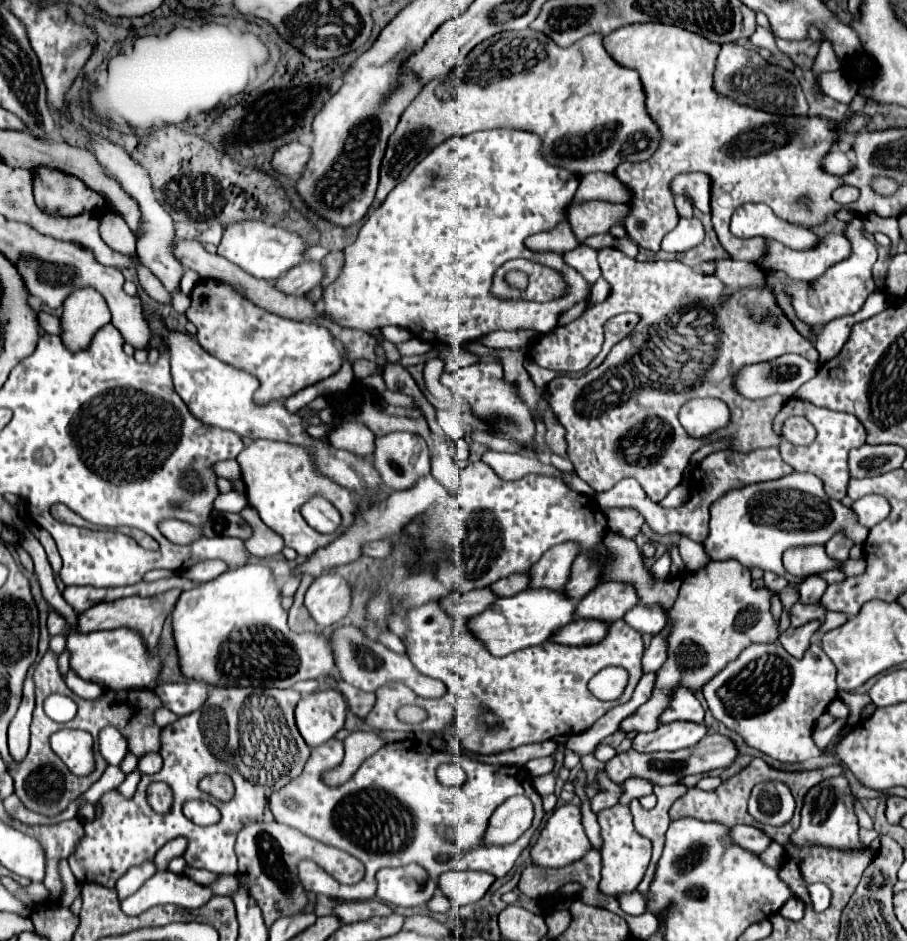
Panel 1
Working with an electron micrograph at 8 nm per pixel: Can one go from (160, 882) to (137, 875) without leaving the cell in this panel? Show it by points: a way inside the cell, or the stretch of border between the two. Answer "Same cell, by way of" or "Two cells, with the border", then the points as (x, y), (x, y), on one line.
Two cells, with the border (121, 901), (124, 898), (127, 898), (128, 896), (135, 894), (157, 871)

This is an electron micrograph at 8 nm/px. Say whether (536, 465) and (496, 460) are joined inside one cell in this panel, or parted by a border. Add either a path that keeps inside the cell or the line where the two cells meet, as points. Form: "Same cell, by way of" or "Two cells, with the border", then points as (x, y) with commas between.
Same cell, by way of (516, 460)

